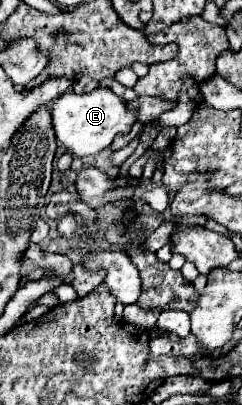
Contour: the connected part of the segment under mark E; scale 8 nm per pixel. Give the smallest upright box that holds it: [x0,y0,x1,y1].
[53,88,137,158]

